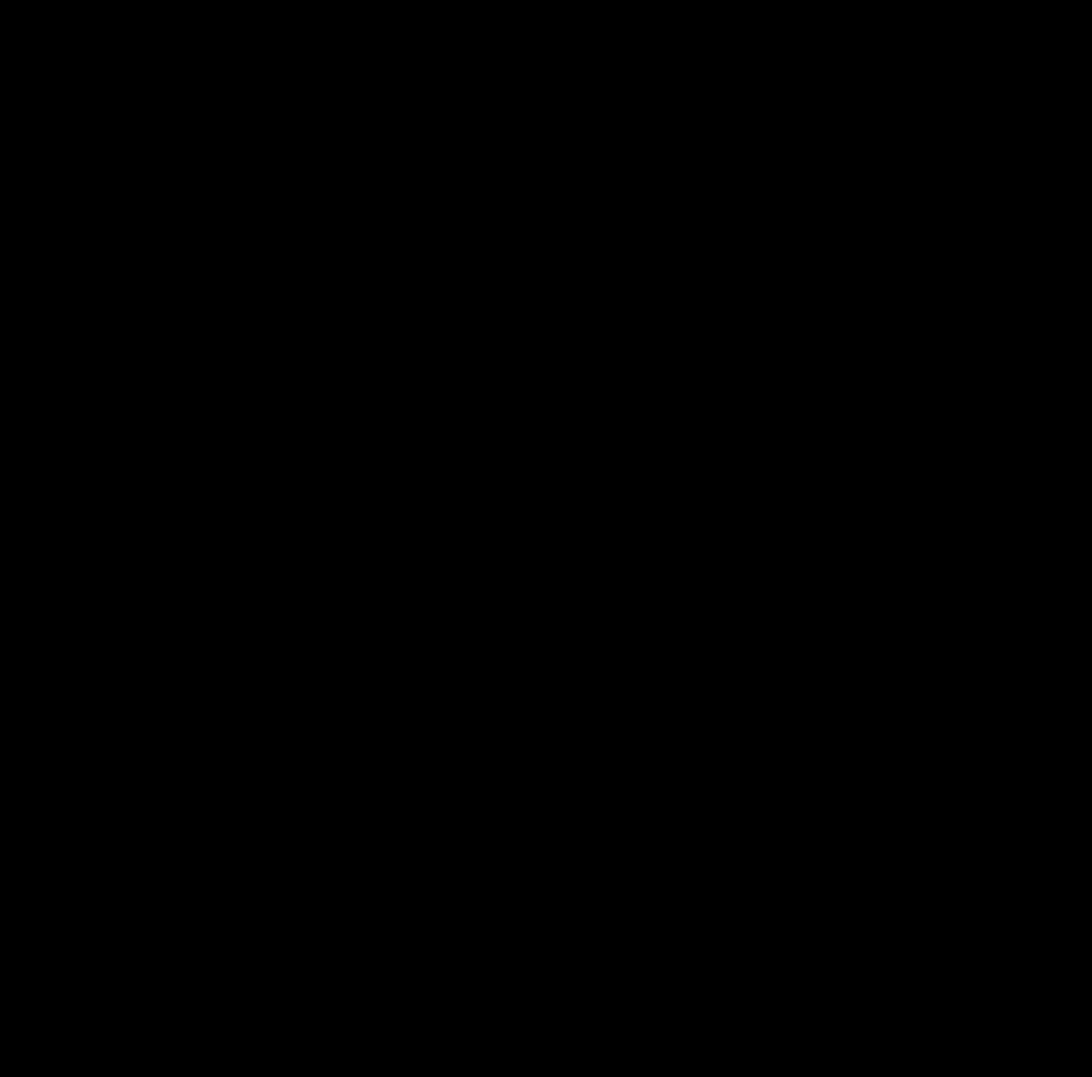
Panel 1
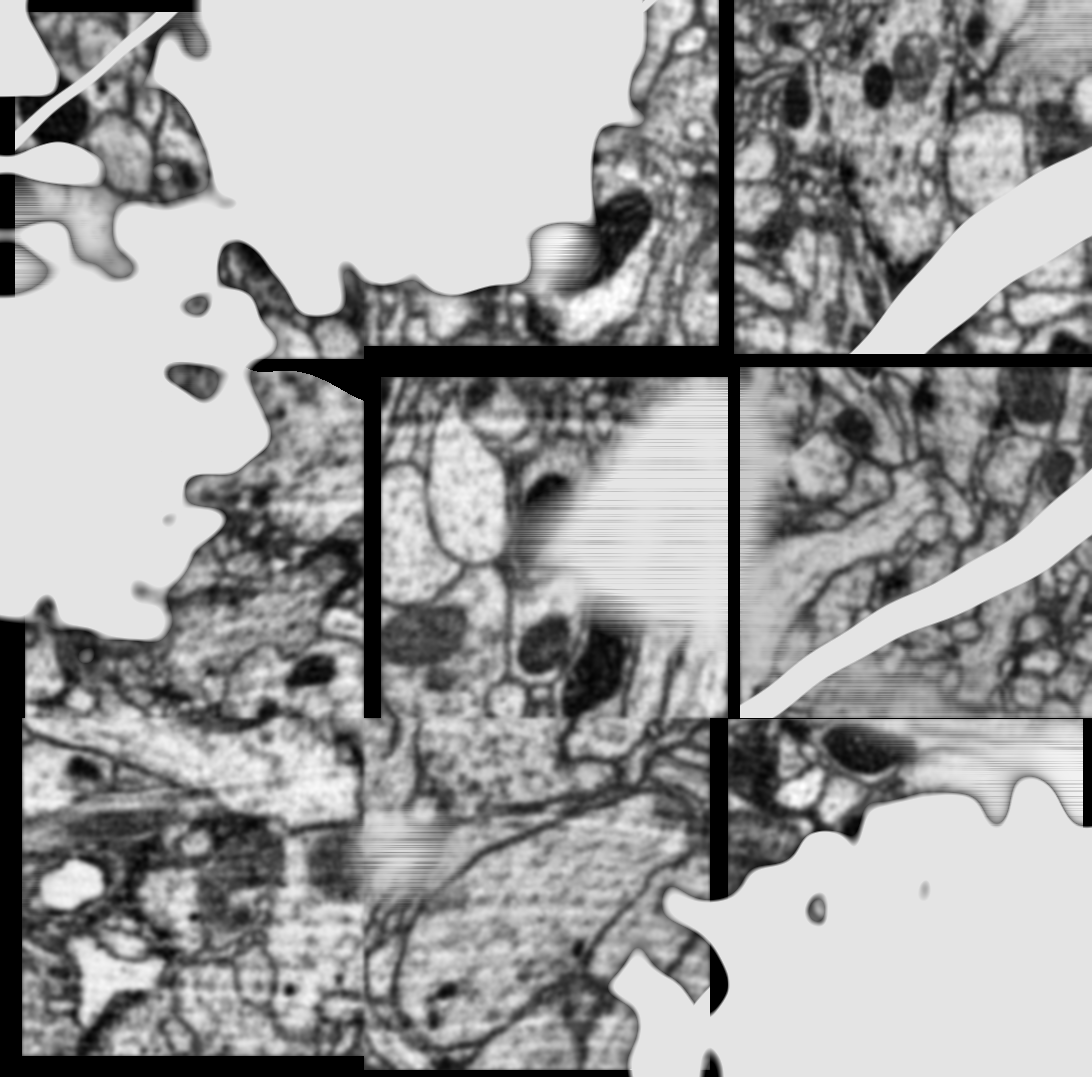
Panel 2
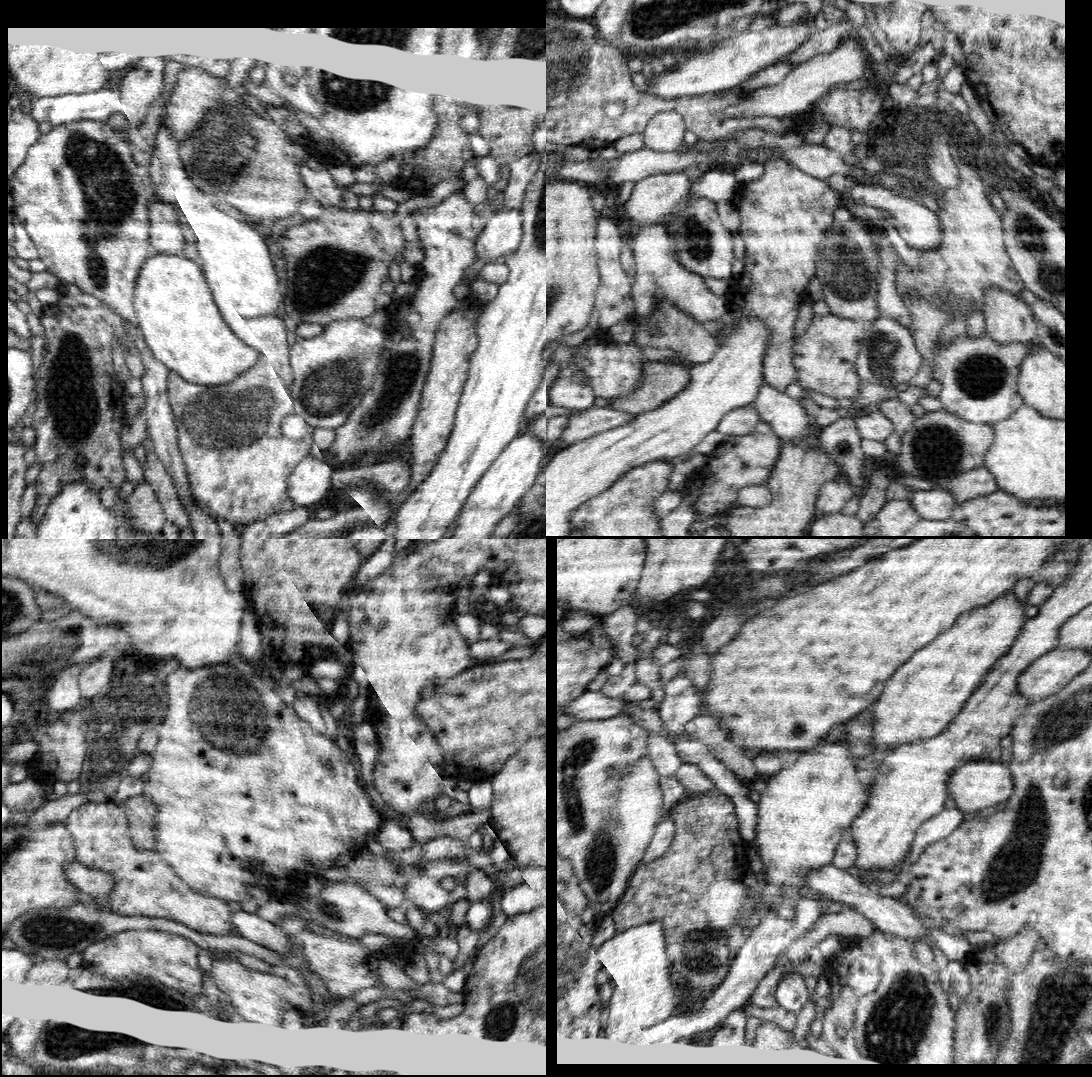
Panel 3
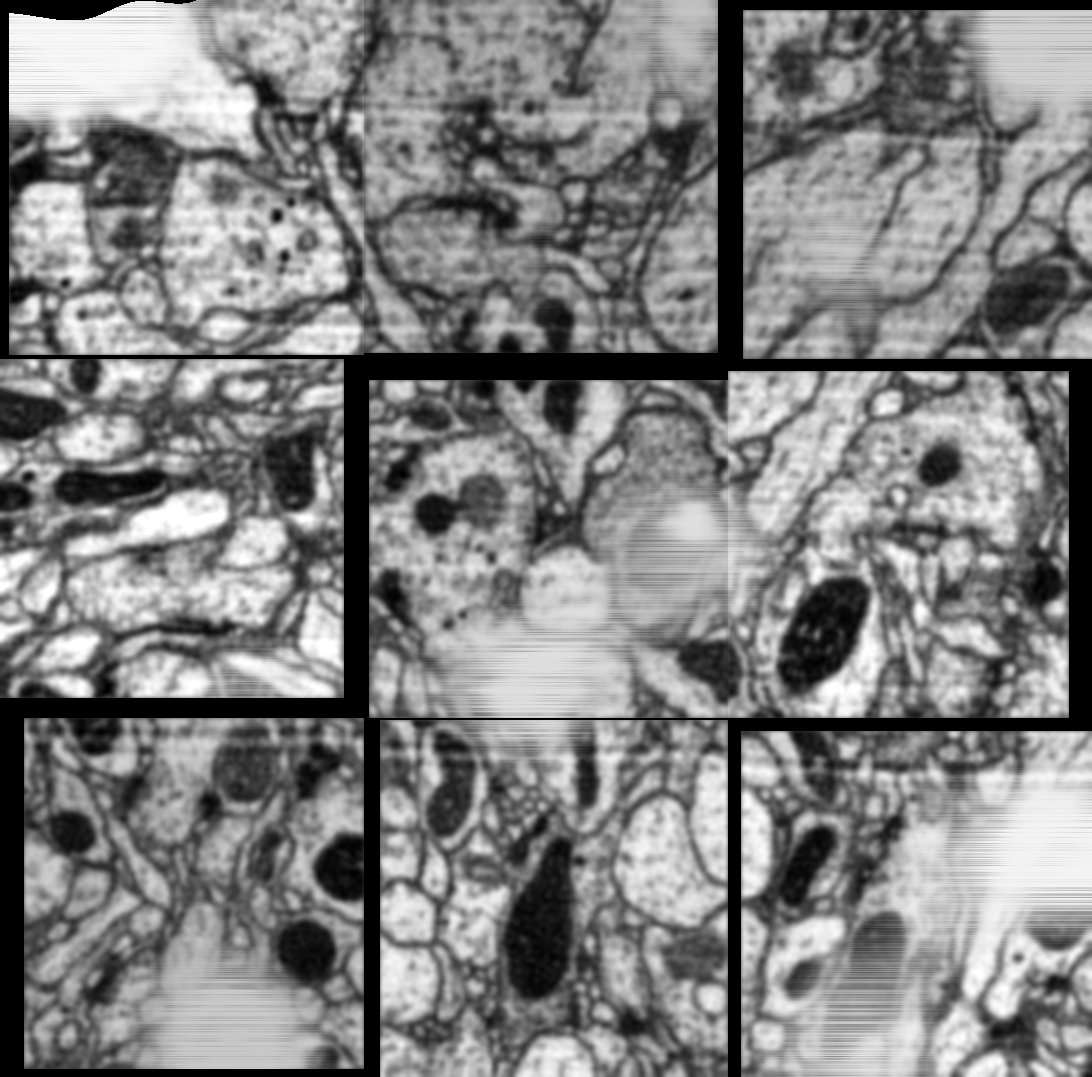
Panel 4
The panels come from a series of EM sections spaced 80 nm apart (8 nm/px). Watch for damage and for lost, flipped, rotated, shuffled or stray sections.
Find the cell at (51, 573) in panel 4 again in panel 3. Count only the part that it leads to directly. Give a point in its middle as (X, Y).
(666, 132)

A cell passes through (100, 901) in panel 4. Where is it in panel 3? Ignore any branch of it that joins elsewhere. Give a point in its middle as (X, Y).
(662, 379)

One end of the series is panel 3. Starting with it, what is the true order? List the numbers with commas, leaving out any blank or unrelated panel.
3, 2, 4

